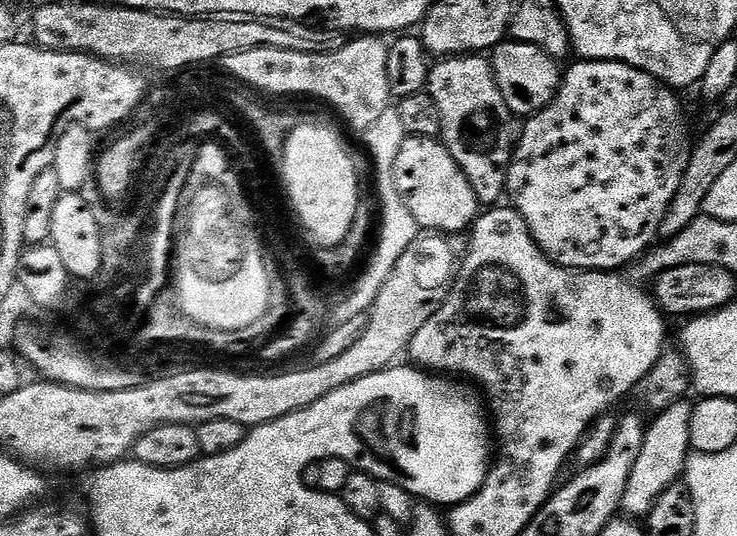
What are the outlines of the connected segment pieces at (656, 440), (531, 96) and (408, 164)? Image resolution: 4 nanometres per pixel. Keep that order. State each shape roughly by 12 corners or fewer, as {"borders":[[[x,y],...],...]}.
{"borders":[[[687,399],[647,425],[620,503],[647,517],[685,475],[692,446]],[[505,39],[491,49],[513,117],[558,94],[561,65],[546,50]],[[408,136],[394,178],[421,229],[471,229],[482,205],[439,139]]]}

